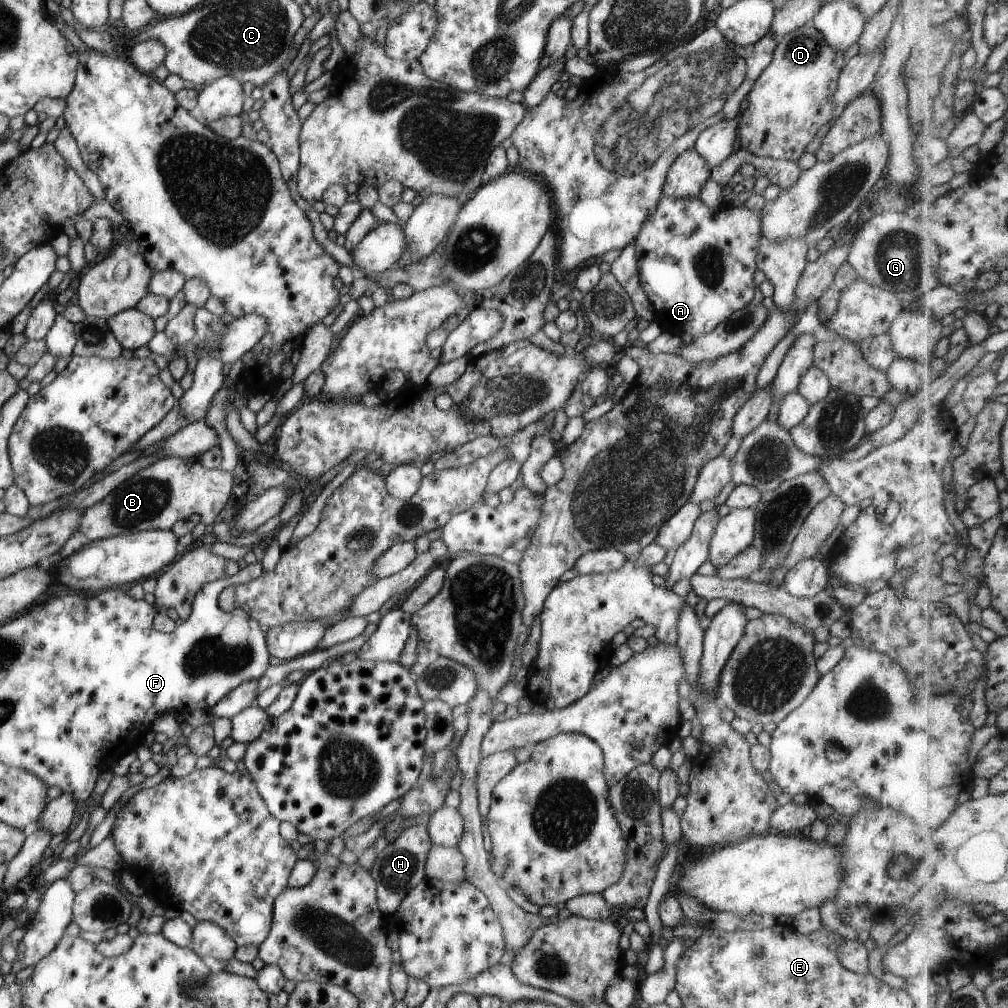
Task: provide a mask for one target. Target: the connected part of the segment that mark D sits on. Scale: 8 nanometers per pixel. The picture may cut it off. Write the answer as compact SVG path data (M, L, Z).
M804 24L784 34L777 40L769 64L761 71L747 93L747 108L739 114L739 125L736 128L737 146L756 157L796 162L804 153L805 146L813 140L819 127L836 116L838 110L834 109L832 94L836 89L839 71L845 63L843 52L835 52L812 24Z

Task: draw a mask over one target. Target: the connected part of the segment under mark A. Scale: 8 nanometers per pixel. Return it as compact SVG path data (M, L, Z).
M661 195L656 207L634 238L639 284L653 307L653 320L662 332L696 337L715 328L732 312L753 298L753 272L759 250L760 213L741 206L721 204L708 208L699 197L673 198Z

